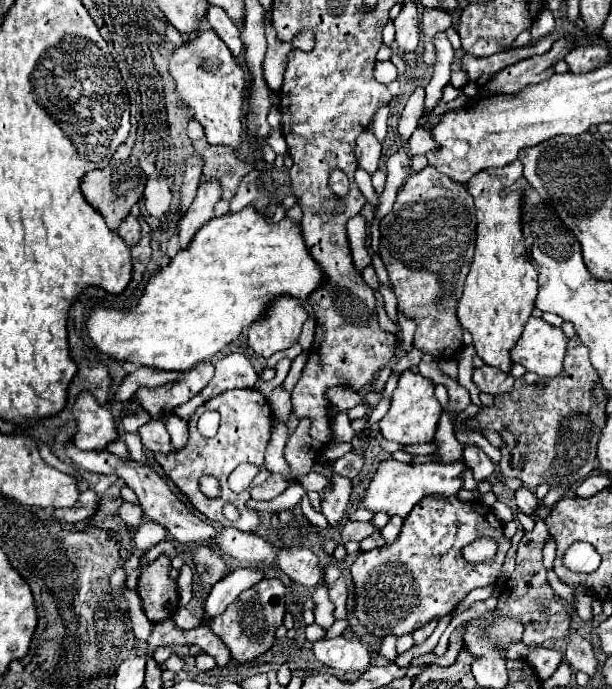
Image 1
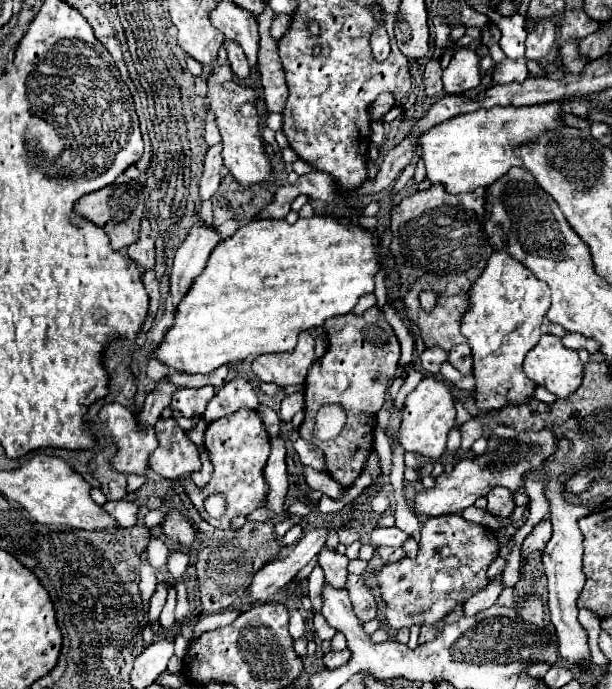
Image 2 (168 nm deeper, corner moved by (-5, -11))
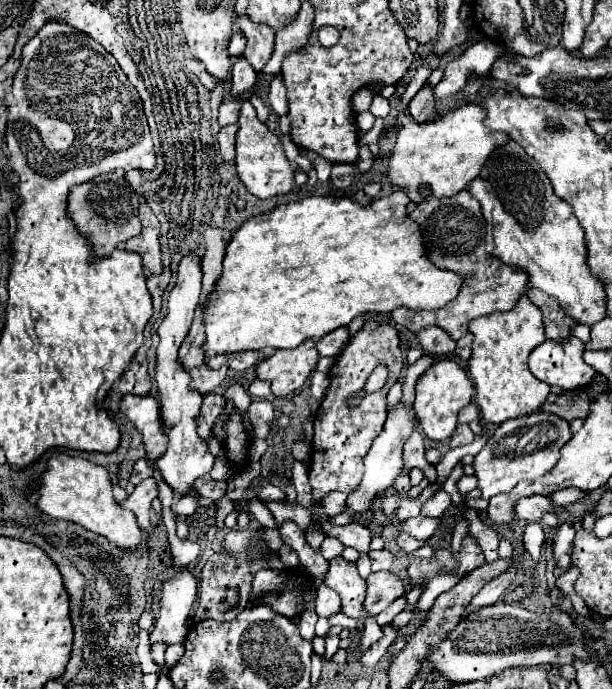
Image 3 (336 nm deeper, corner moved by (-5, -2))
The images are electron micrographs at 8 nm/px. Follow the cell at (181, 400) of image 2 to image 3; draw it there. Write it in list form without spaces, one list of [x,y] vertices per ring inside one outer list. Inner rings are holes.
[[[198,367],[198,369],[194,369],[194,371],[190,371],[190,377],[192,377],[192,381],[190,381],[190,389],[194,389],[194,391],[198,391],[200,395],[206,395],[206,393],[210,393],[210,391],[214,391],[224,379],[226,379],[226,367],[220,367],[220,369],[208,369],[208,367]]]

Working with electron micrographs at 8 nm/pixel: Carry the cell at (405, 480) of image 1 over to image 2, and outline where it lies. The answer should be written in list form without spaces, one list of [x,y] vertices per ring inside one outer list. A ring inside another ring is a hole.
[[[546,428],[540,432],[522,432],[514,440],[498,440],[498,446],[494,450],[488,450],[486,454],[476,458],[460,460],[450,474],[442,474],[440,478],[436,478],[436,488],[422,490],[420,494],[416,494],[416,512],[428,516],[458,514],[464,508],[472,506],[478,498],[486,496],[494,486],[506,486],[508,490],[516,492],[522,484],[524,472],[540,466],[544,460],[554,456],[554,452],[556,436]]]

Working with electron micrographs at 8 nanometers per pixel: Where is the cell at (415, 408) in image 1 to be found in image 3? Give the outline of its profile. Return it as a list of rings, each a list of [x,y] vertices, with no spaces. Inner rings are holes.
[[[450,359],[436,361],[424,375],[420,375],[416,383],[416,401],[414,401],[414,411],[418,417],[418,425],[426,433],[428,439],[432,441],[446,441],[452,437],[458,421],[456,415],[458,411],[472,401],[474,387],[472,381],[468,379],[466,371]]]

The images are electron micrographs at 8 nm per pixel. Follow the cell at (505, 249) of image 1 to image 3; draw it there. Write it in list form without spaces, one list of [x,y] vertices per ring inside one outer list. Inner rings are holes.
[[[522,295],[514,309],[494,315],[482,315],[468,323],[470,333],[474,335],[472,357],[468,361],[468,371],[476,389],[476,405],[480,407],[482,419],[486,423],[504,423],[512,417],[528,415],[538,411],[546,401],[550,387],[538,381],[528,369],[528,355],[534,347],[542,343],[544,325],[542,311],[530,301],[528,295]]]

